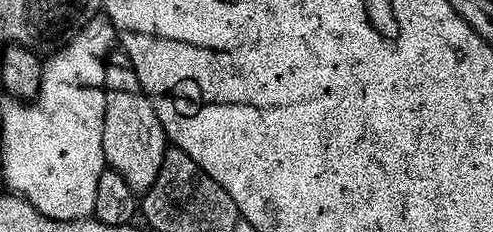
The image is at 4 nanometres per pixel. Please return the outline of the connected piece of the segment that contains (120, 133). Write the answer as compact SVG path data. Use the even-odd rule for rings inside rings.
M123 51L114 52L105 67L103 155L106 166L119 171L119 175L127 179L131 191L143 195L155 187L155 179L159 179L159 171L163 171L166 152L165 128L159 123L155 107L151 107L151 99L147 99L139 83L139 75L135 75L131 59Z

